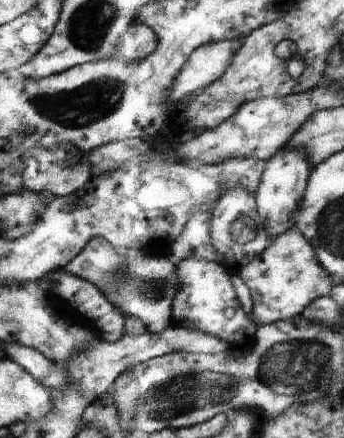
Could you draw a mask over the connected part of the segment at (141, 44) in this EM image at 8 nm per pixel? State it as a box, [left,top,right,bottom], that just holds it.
[111,24,160,60]

